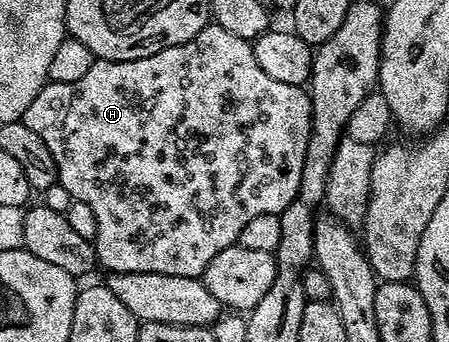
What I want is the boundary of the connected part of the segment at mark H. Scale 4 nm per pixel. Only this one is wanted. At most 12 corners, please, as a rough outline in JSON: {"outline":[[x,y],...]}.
{"outline":[[208,22],[21,122],[104,272],[198,279],[297,197],[311,96]]}

